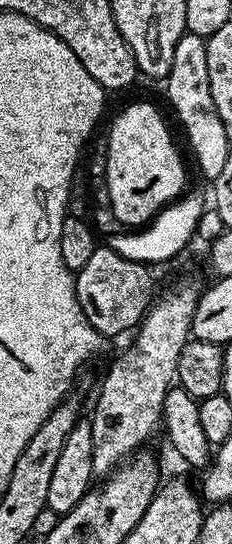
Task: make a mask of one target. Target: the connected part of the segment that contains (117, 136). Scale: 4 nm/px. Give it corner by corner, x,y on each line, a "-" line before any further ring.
142,100
139,104
130,104
110,124
106,136
106,190
110,200
112,214
122,226
146,226
166,207
173,204
187,187
186,168
182,165
182,156
170,137
170,128
162,117
162,112
154,104

